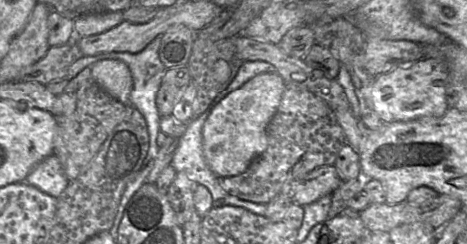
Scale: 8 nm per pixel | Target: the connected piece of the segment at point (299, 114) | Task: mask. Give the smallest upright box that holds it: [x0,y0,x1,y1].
[218,85,345,205]

